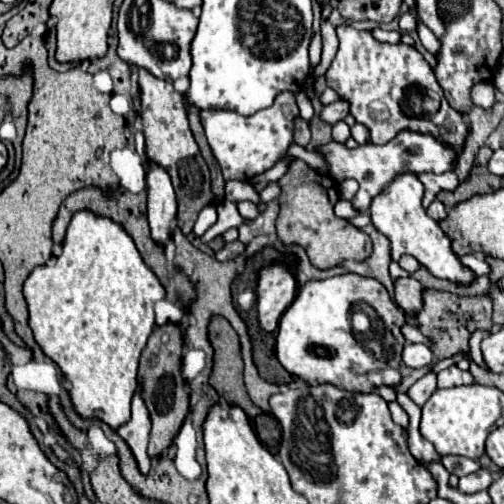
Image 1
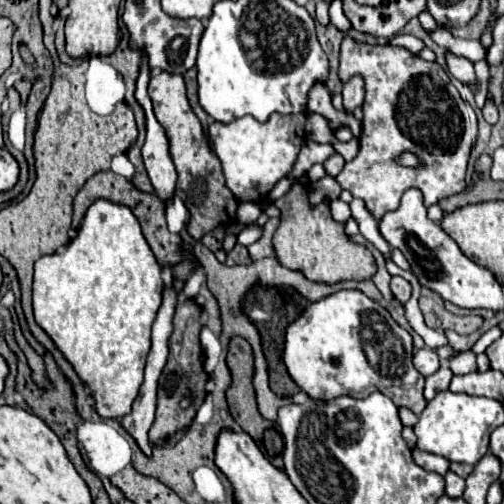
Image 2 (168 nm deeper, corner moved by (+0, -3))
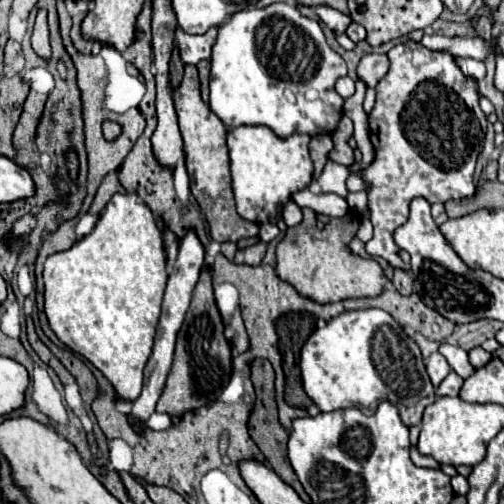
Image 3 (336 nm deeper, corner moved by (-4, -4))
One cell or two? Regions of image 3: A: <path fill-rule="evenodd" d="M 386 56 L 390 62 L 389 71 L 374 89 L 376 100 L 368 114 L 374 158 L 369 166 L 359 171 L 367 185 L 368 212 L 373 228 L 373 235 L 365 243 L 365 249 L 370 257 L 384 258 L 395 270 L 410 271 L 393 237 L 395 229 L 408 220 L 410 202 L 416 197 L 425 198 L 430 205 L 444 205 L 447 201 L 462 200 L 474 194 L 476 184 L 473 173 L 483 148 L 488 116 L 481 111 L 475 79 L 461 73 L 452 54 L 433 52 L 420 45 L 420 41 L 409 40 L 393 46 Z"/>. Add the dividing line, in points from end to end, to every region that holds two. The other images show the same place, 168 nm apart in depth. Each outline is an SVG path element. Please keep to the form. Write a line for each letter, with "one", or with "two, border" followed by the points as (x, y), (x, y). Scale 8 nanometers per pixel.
A: one

